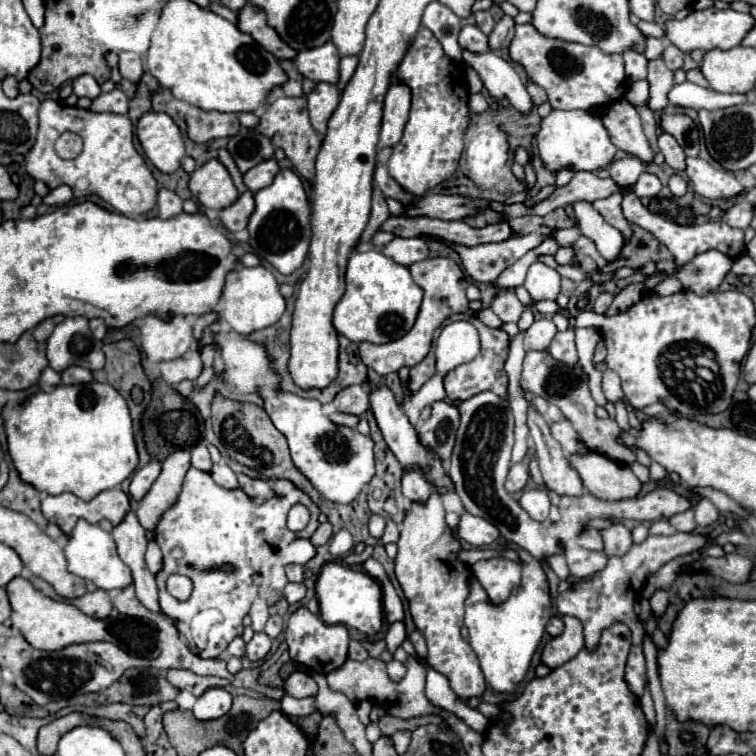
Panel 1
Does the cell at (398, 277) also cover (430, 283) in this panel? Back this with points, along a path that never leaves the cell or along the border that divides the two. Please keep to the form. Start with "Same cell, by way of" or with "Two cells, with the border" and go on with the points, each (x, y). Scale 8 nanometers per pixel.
Two cells, with the border (359, 345), (362, 342), (387, 344), (392, 342), (392, 340), (405, 336), (416, 323), (423, 300), (423, 292), (422, 288), (412, 280), (409, 267)

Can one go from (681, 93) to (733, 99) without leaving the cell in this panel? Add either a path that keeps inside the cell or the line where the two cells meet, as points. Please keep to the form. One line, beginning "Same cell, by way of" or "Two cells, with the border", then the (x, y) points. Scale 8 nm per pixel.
Same cell, by way of (707, 100)

